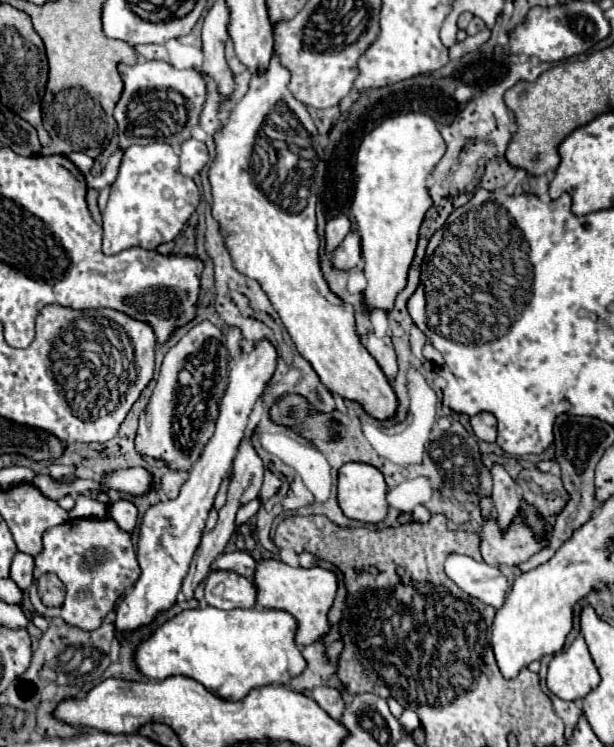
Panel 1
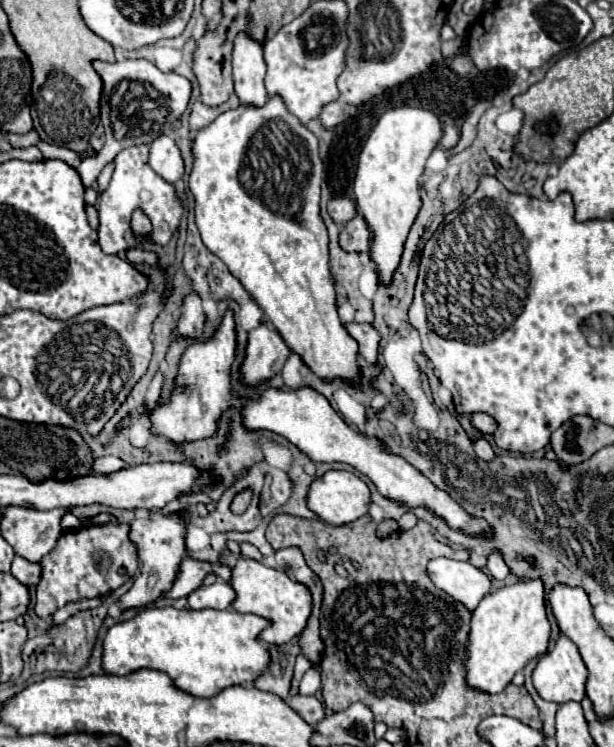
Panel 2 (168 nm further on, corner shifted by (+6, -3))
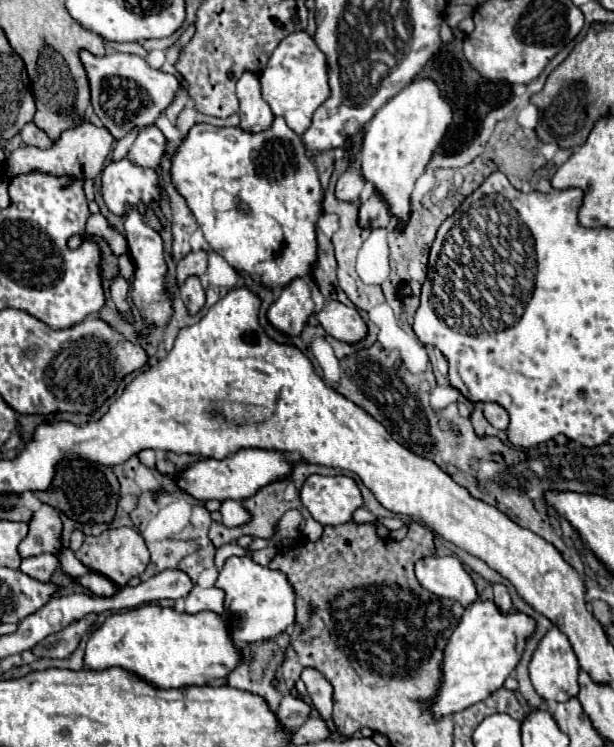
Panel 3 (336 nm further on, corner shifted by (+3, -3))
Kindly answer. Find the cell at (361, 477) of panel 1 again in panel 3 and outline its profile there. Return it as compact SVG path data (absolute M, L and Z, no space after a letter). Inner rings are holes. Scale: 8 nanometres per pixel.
M310 475L300 491L302 505L322 525L342 525L352 519L352 513L362 507L362 495L354 479L336 475Z

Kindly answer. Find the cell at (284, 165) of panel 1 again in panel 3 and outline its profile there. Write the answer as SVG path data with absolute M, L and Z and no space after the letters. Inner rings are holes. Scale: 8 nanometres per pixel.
M276 117L272 129L262 131L262 133L246 133L240 127L224 129L224 127L214 127L214 125L194 125L188 131L188 135L184 137L184 141L178 145L178 149L172 155L172 159L170 159L170 177L172 177L172 183L174 183L176 191L184 197L190 213L194 215L196 223L200 225L200 229L204 233L204 239L208 241L212 251L216 251L220 257L224 257L236 271L248 271L252 277L260 277L262 285L266 285L266 287L284 287L294 277L312 275L312 265L316 261L316 247L318 247L316 245L316 223L318 223L320 207L322 207L322 189L320 189L316 165L304 153L302 137L296 135L286 125L286 121L282 117Z

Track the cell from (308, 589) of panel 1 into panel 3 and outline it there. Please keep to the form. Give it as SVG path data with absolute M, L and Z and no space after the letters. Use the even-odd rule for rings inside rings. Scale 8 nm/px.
M230 557L218 571L214 587L226 593L224 605L230 619L230 633L236 643L270 639L294 623L294 589L282 571L260 567L250 557Z

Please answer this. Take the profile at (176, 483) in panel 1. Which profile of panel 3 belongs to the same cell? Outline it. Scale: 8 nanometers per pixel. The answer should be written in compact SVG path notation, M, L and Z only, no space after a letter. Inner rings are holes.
M228 500L226 503L221 503L220 513L224 527L236 527L234 519L242 521L244 517L248 517L248 511L240 505L240 501L235 500Z

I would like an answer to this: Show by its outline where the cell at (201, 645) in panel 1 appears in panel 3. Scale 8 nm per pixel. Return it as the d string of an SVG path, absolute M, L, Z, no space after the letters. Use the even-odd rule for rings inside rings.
M142 605L110 615L88 639L84 663L90 669L122 667L160 689L206 685L210 679L226 679L238 665L240 651L232 643L228 619L212 611L196 615L176 613L168 607Z

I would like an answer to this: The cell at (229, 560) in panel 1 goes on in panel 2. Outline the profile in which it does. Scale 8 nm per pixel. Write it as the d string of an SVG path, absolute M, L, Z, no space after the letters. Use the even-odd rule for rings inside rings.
M185 557L181 561L181 575L175 581L175 585L165 593L165 597L169 597L169 599L187 597L189 593L193 593L203 583L203 579L209 573L215 573L219 579L223 579L227 583L231 581L231 567L229 565L225 565L225 563L207 563L207 561L197 561L197 559Z

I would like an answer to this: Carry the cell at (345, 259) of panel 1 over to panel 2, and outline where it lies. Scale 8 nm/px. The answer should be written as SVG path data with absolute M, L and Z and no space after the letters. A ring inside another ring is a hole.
M355 215L355 219L351 219L343 227L343 231L339 235L339 245L347 253L367 253L369 251L369 239L371 239L371 233L369 233L363 217Z

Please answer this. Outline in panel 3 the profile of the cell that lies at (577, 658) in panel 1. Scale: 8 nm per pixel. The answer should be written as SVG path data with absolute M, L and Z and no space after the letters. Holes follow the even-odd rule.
M550 627L550 631L538 641L538 647L532 655L532 661L530 661L530 681L536 689L536 693L546 699L546 701L568 701L570 697L576 697L578 695L578 659L568 643L568 637L558 629L558 627Z

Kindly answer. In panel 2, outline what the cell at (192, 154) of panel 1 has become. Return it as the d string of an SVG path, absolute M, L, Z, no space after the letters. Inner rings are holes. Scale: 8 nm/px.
M161 135L151 143L151 157L149 165L157 175L161 175L165 181L175 183L183 177L185 173L185 163L181 157L181 149L175 143L173 137Z

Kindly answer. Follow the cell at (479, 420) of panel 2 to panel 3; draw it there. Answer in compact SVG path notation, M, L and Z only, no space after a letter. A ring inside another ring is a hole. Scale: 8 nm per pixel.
M484 403L484 415L486 415L488 423L494 425L496 429L506 429L508 427L508 413L498 403Z

